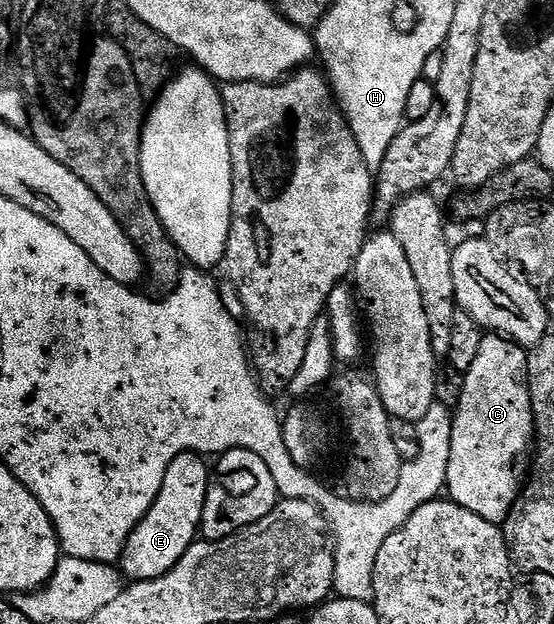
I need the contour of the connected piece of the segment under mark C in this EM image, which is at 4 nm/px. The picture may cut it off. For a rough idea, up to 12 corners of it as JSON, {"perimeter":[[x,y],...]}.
{"perimeter":[[484,335],[446,493],[503,526],[536,432],[525,346]]}

